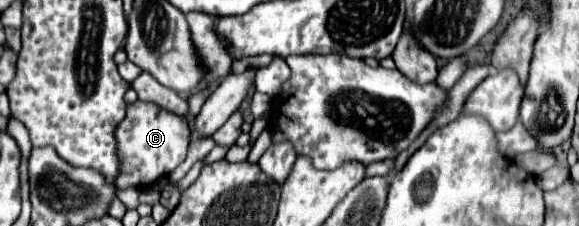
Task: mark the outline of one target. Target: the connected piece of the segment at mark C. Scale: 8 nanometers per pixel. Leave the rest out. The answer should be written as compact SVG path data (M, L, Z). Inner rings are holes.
M135 101L127 107L127 117L117 127L115 137L117 137L119 157L123 161L121 173L115 185L119 189L129 185L147 187L159 181L161 177L169 175L185 159L187 145L189 145L189 125L183 117L169 113L165 109L159 109L153 103Z

